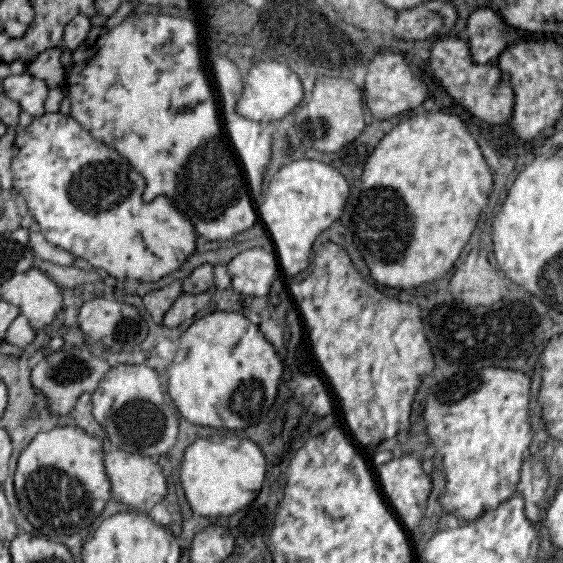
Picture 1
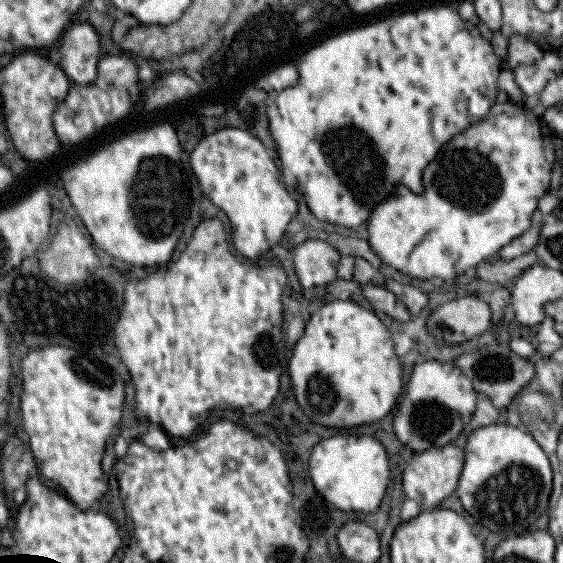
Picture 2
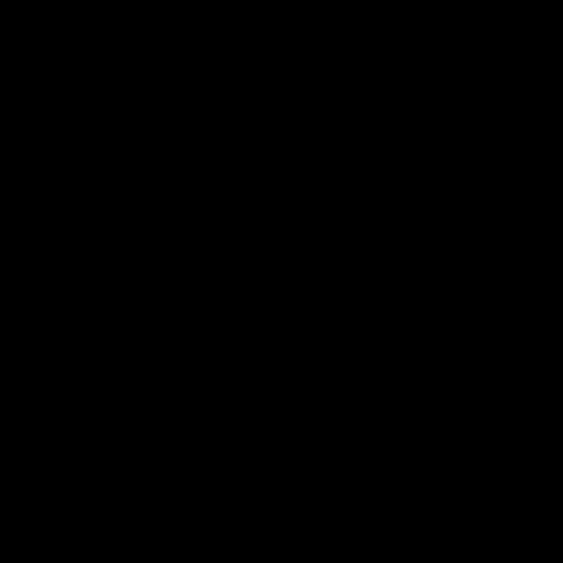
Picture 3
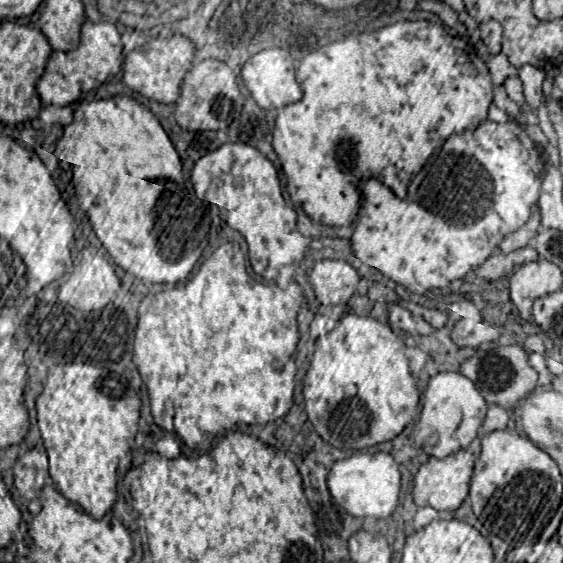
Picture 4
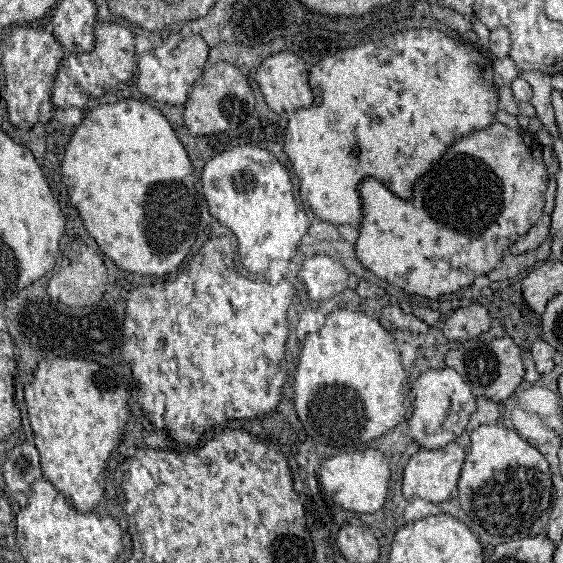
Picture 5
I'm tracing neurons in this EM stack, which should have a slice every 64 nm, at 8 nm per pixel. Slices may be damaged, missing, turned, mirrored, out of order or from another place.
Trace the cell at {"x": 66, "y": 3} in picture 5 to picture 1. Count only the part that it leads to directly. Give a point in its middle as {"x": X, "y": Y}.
{"x": 487, "y": 41}

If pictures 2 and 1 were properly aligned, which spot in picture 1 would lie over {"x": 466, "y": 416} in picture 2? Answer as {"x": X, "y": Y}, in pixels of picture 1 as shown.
{"x": 103, "y": 418}

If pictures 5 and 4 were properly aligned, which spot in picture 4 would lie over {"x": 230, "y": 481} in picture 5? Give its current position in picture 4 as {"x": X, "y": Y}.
{"x": 240, "y": 486}

